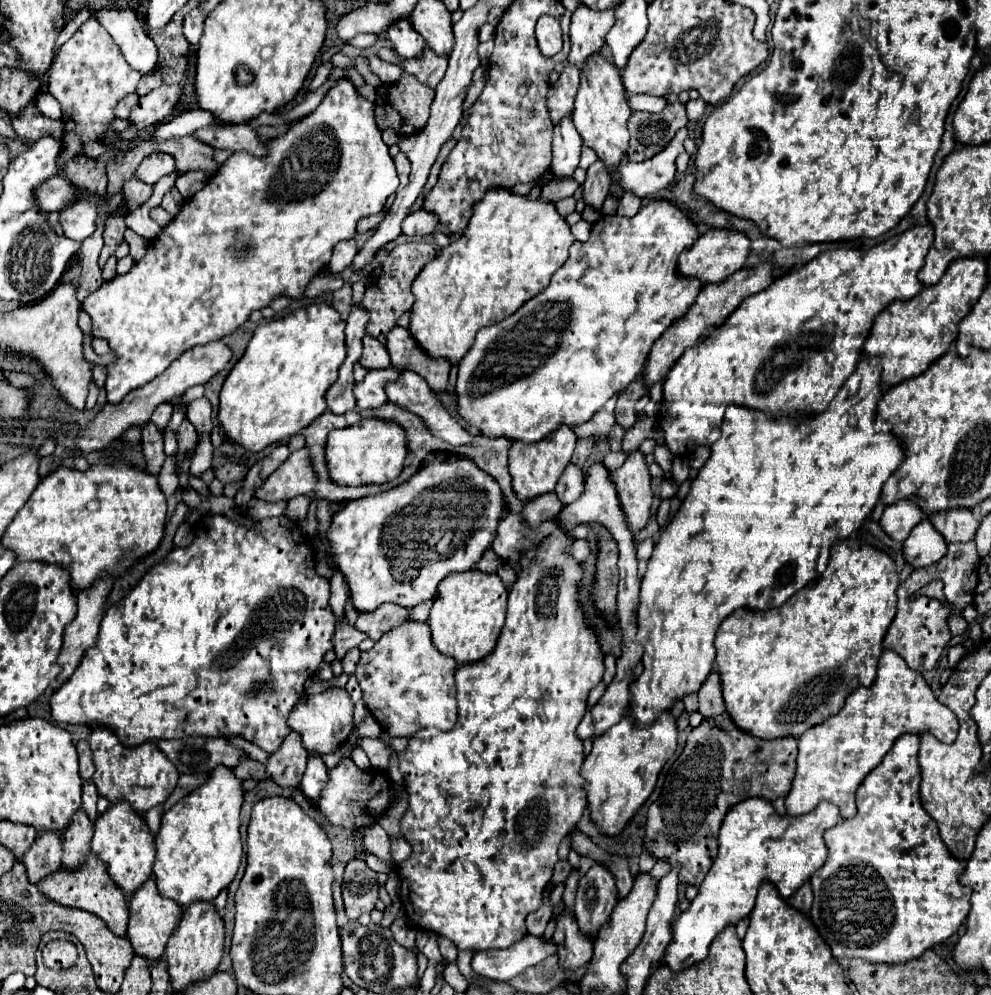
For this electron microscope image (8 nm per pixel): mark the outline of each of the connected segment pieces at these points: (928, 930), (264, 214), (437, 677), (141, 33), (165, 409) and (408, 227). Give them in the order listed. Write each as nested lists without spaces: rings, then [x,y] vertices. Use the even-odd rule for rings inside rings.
[[[900,736],[888,756],[884,756],[856,790],[858,814],[824,832],[828,858],[810,878],[814,892],[810,920],[830,946],[836,960],[862,958],[868,962],[904,964],[916,960],[922,952],[952,936],[968,916],[972,890],[958,882],[964,872],[964,862],[948,852],[938,834],[936,822],[920,804],[918,748],[920,736]]]
[[[338,80],[338,86],[334,86],[326,94],[326,98],[322,100],[322,104],[310,116],[306,116],[300,122],[296,122],[280,138],[268,140],[268,156],[256,158],[256,156],[250,156],[248,152],[236,152],[236,154],[232,154],[218,168],[216,176],[210,178],[210,182],[206,184],[206,188],[200,190],[196,196],[192,196],[190,202],[186,200],[184,206],[180,208],[178,216],[166,228],[162,228],[162,232],[158,234],[158,238],[150,240],[146,256],[140,262],[136,262],[128,274],[116,276],[116,278],[104,282],[96,292],[92,292],[82,302],[82,310],[88,312],[92,319],[92,338],[106,339],[111,351],[117,356],[115,363],[106,366],[106,386],[104,388],[106,388],[108,402],[110,404],[122,402],[122,398],[130,390],[136,390],[136,388],[148,384],[152,378],[156,378],[158,374],[162,374],[186,350],[190,350],[194,346],[200,346],[200,344],[208,344],[212,340],[220,340],[220,338],[232,334],[238,326],[242,326],[248,320],[248,316],[254,310],[262,310],[262,308],[270,306],[270,302],[276,296],[300,298],[304,294],[306,284],[312,280],[312,276],[316,276],[320,270],[324,270],[324,266],[328,266],[328,262],[332,258],[334,246],[338,242],[342,242],[342,240],[354,238],[358,220],[364,218],[364,216],[382,212],[388,196],[394,194],[396,190],[398,190],[398,174],[396,174],[394,162],[392,162],[392,158],[388,154],[388,146],[382,142],[382,132],[376,126],[374,104],[368,102],[366,98],[358,96],[356,90],[354,90],[354,84],[348,82],[348,80]]]
[[[412,622],[384,634],[368,652],[362,652],[356,664],[356,680],[370,714],[390,736],[414,736],[420,728],[434,726],[450,730],[456,724],[456,660],[436,652],[430,628],[424,622]]]
[[[104,8],[96,14],[96,20],[120,46],[126,62],[142,76],[148,76],[158,68],[156,46],[148,38],[144,22],[132,10]]]
[[[168,402],[162,403],[156,407],[150,420],[159,429],[164,430],[171,418],[172,411],[173,408]]]
[[[424,208],[410,212],[402,222],[402,232],[406,236],[430,236],[436,232],[438,216]]]

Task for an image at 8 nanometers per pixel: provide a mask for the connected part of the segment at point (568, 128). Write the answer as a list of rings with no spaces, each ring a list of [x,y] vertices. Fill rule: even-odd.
[[[564,118],[554,128],[554,140],[552,140],[552,162],[550,162],[550,176],[556,180],[572,178],[574,170],[578,168],[580,160],[580,148],[582,140],[576,132],[572,118]]]

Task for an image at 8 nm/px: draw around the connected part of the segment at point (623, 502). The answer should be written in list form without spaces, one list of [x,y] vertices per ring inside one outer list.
[[[640,450],[632,452],[622,468],[610,470],[610,480],[616,486],[620,506],[626,512],[628,526],[636,538],[636,534],[648,524],[652,506],[652,478],[644,462],[644,454]]]

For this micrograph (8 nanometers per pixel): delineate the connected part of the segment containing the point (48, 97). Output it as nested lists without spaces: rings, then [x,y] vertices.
[[[42,91],[37,96],[35,104],[39,110],[42,110],[42,114],[46,114],[48,118],[54,118],[54,120],[61,119],[61,106],[49,92]]]

